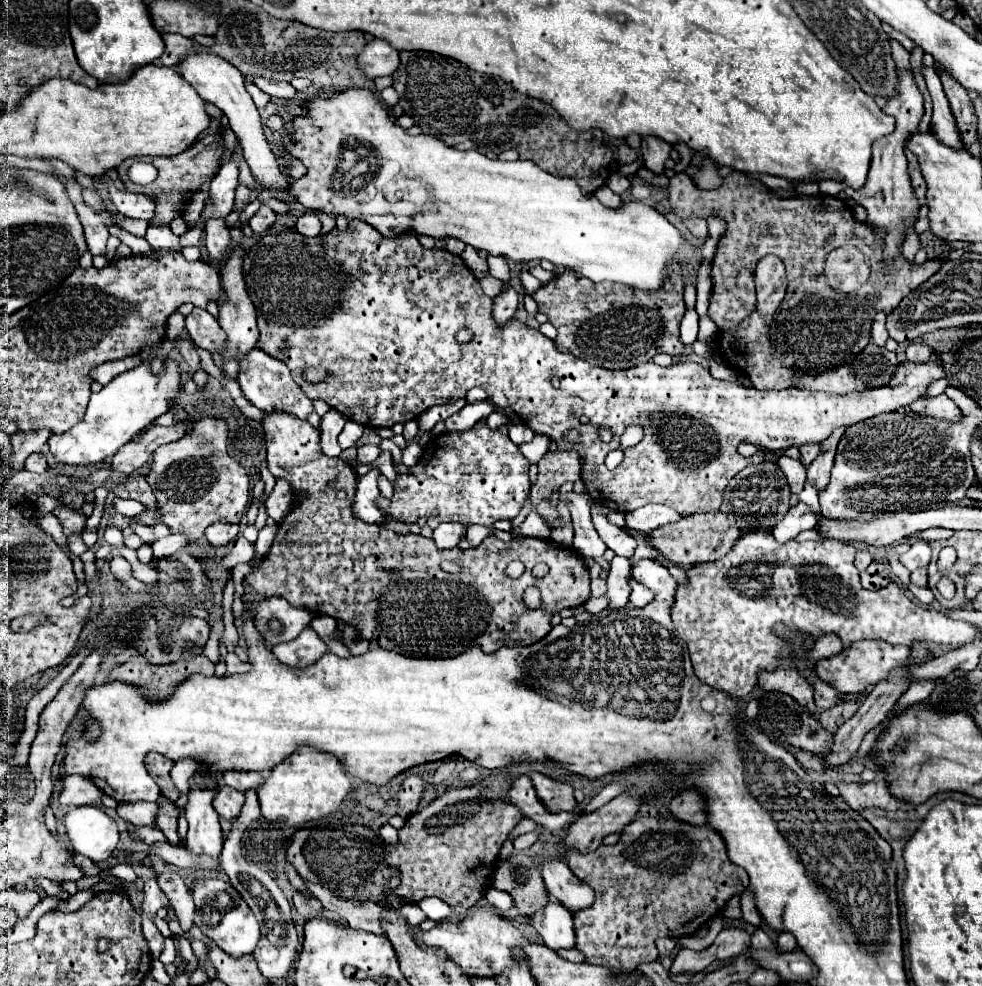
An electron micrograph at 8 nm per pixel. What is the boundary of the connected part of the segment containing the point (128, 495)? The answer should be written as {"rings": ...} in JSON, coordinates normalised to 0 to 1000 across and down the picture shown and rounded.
{"rings":[[[131,482],[125,492],[115,494],[115,500],[119,504],[126,506],[140,506],[140,508],[144,508],[148,514],[158,514],[158,512],[160,512],[154,494],[150,492],[148,484],[144,484],[144,482]]]}

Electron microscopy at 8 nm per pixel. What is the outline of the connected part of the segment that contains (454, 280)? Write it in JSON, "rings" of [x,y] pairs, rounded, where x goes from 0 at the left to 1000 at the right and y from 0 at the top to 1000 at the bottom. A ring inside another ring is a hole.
{"rings":[[[357,222],[353,232],[347,234],[347,232],[339,232],[335,236],[325,236],[323,240],[309,240],[302,232],[298,230],[288,230],[286,234],[278,234],[278,236],[272,236],[268,238],[266,242],[262,242],[249,257],[247,261],[247,283],[249,283],[249,293],[262,313],[262,328],[264,328],[264,354],[268,354],[270,358],[274,358],[276,362],[280,364],[286,364],[288,368],[292,368],[298,384],[304,388],[304,392],[311,397],[311,401],[315,405],[327,405],[331,409],[335,409],[339,415],[343,415],[345,419],[349,419],[351,423],[355,423],[357,427],[364,427],[372,433],[400,433],[402,429],[414,429],[419,425],[425,425],[431,417],[435,417],[437,413],[443,413],[443,411],[453,411],[453,409],[461,409],[465,405],[474,405],[476,397],[482,395],[482,392],[490,392],[496,397],[496,403],[498,407],[506,413],[506,415],[520,415],[522,419],[526,419],[533,429],[537,433],[541,433],[545,439],[549,441],[557,441],[561,447],[567,449],[569,455],[579,455],[579,449],[575,449],[573,445],[573,437],[575,435],[581,435],[586,433],[590,439],[592,439],[592,445],[590,449],[584,451],[584,455],[590,459],[592,463],[592,486],[596,490],[596,496],[598,496],[598,502],[606,508],[606,510],[612,510],[620,516],[628,516],[632,520],[641,520],[641,518],[647,518],[659,510],[673,510],[673,512],[679,512],[696,522],[702,522],[702,520],[710,520],[712,516],[732,516],[734,512],[734,502],[736,502],[736,496],[740,494],[742,486],[746,482],[751,482],[757,474],[765,472],[765,470],[775,470],[777,468],[777,455],[773,455],[767,463],[757,463],[753,461],[751,453],[753,449],[765,449],[765,451],[771,451],[771,453],[779,453],[779,455],[795,455],[795,453],[803,453],[803,451],[820,451],[820,449],[830,449],[830,447],[840,447],[852,433],[860,431],[869,431],[869,429],[875,429],[875,427],[881,427],[885,423],[891,423],[891,421],[897,421],[897,419],[905,419],[905,417],[913,417],[915,413],[922,413],[926,409],[930,409],[932,405],[936,405],[944,390],[950,388],[952,384],[958,384],[962,382],[960,378],[960,372],[954,364],[954,360],[950,360],[946,364],[946,368],[942,370],[932,370],[932,368],[920,368],[913,372],[913,378],[911,378],[911,384],[903,390],[903,392],[895,392],[891,397],[879,397],[879,399],[860,399],[860,401],[848,401],[848,399],[836,399],[836,397],[818,397],[818,395],[810,395],[810,392],[803,392],[803,395],[795,395],[795,397],[773,397],[769,392],[757,392],[748,386],[734,386],[734,384],[728,384],[722,374],[718,374],[716,370],[712,368],[706,368],[706,366],[698,366],[698,368],[685,368],[681,372],[671,372],[667,370],[665,366],[661,368],[655,368],[651,372],[643,372],[643,374],[614,374],[614,372],[606,372],[606,370],[600,370],[598,366],[594,364],[588,364],[586,360],[581,358],[571,358],[567,356],[567,352],[563,350],[561,344],[557,344],[549,334],[541,334],[537,332],[535,328],[526,326],[526,324],[520,324],[516,328],[506,328],[504,322],[502,322],[502,303],[498,299],[492,297],[492,293],[488,291],[488,285],[486,281],[480,277],[480,273],[471,267],[471,263],[467,259],[461,259],[457,257],[455,253],[433,253],[421,238],[416,236],[406,236],[402,240],[390,240],[380,228],[376,228],[374,224],[368,224],[368,222]],[[467,334],[480,334],[482,336],[482,344],[476,346],[476,348],[467,348],[463,344],[465,336]],[[313,372],[327,372],[333,376],[333,384],[329,384],[329,388],[323,388],[323,390],[317,390],[311,386],[309,382],[309,376]],[[563,382],[569,384],[569,392],[563,392],[561,386]],[[592,423],[598,423],[600,425],[600,431],[594,431],[592,429]],[[610,431],[620,431],[624,435],[624,449],[612,449],[608,445],[608,437],[606,433]],[[641,431],[653,431],[655,437],[657,437],[657,443],[653,449],[649,449],[647,453],[638,453],[634,455],[636,459],[636,466],[632,468],[630,474],[626,474],[624,478],[620,478],[616,474],[616,463],[622,455],[632,455],[632,449],[630,449],[630,443],[634,441],[634,437],[641,433]]]}

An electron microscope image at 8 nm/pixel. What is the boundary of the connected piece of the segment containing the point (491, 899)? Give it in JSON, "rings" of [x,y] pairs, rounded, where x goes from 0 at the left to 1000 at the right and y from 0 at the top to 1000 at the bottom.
{"rings":[[[498,902],[498,904],[494,904],[494,912],[496,912],[496,916],[498,918],[502,918],[504,922],[508,922],[508,924],[514,924],[514,922],[518,922],[520,920],[520,908],[518,906],[514,906],[514,904],[506,904],[506,902]]]}

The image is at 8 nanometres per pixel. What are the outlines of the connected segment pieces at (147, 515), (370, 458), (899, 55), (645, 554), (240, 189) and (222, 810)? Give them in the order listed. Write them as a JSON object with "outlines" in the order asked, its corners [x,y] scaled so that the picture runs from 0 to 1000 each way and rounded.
{"outlines":[[[[158,514],[158,516],[146,516],[142,522],[133,524],[133,528],[142,530],[142,532],[158,532],[158,530],[166,528],[166,522],[164,522],[162,514]]],[[[370,451],[364,455],[364,470],[378,472],[386,463],[386,459],[388,459],[386,451]]],[[[905,39],[905,42],[908,50],[908,58],[913,70],[928,70],[929,72],[927,65],[927,53],[925,53],[912,41]]],[[[638,537],[641,539],[641,543],[643,545],[647,545],[647,549],[649,549],[649,557],[647,557],[647,561],[645,561],[645,565],[641,567],[643,569],[643,573],[647,573],[647,571],[651,571],[653,567],[671,567],[671,559],[663,553],[663,545],[659,543],[659,541],[653,541],[653,539],[647,539],[647,537]]],[[[243,186],[241,188],[241,194],[239,194],[239,210],[237,212],[247,212],[252,206],[256,206],[260,200],[262,200],[262,196],[266,194],[268,190],[262,186],[262,190],[260,192],[254,192],[254,190],[249,190],[247,186]]],[[[231,796],[223,798],[223,802],[221,802],[219,810],[217,810],[219,823],[229,831],[239,831],[245,825],[247,814],[249,814],[249,806],[235,800],[235,798],[231,798]]]]}

